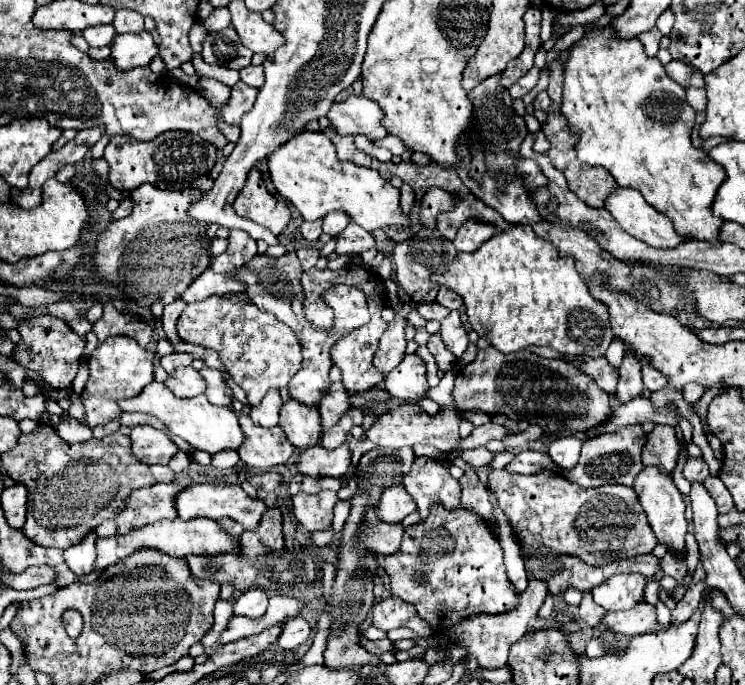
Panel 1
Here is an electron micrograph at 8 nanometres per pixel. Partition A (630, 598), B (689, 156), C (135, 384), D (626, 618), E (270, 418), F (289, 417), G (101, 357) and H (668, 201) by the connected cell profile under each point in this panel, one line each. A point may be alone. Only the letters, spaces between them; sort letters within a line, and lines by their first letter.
A
B H
C G
D
E
F

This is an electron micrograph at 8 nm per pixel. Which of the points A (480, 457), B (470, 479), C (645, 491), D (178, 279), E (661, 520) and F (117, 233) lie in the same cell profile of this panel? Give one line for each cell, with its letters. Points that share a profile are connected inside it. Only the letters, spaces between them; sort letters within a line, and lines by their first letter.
A
B
C E
D F

